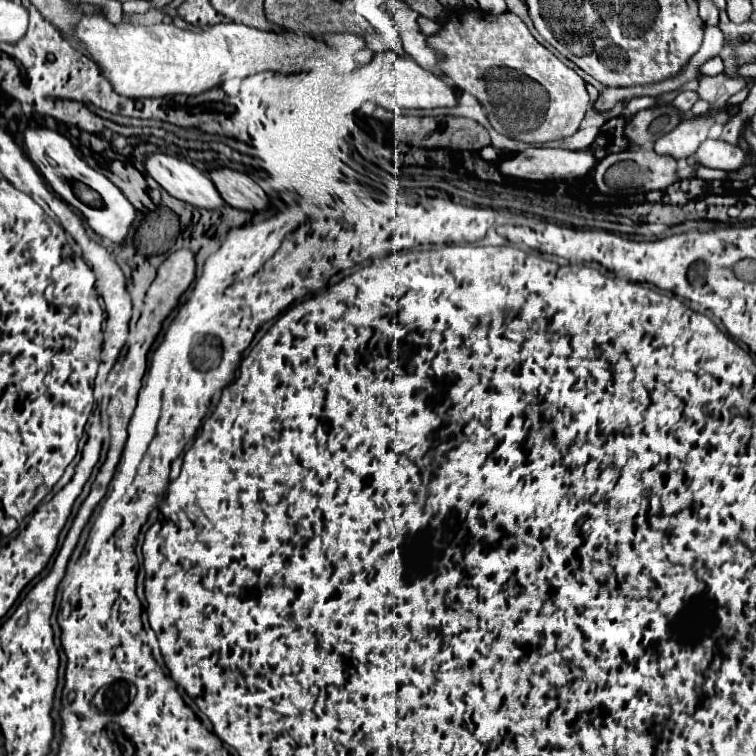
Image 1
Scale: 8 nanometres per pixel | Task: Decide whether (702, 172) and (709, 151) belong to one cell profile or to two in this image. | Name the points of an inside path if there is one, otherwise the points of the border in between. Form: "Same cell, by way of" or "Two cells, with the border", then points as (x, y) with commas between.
Two cells, with the border (696, 162), (703, 164), (708, 168), (723, 170), (727, 173)

